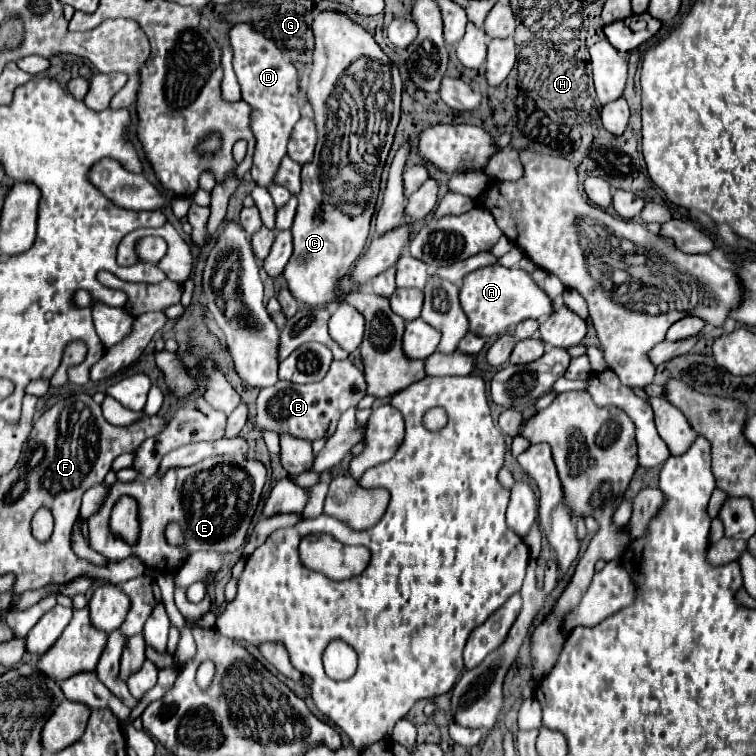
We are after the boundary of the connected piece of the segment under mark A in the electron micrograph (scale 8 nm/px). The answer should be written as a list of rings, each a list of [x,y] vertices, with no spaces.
[[[498,263],[476,269],[464,277],[460,287],[460,305],[470,321],[470,331],[478,337],[504,335],[510,325],[516,325],[522,319],[544,319],[552,313],[552,301],[526,271],[518,267],[506,269]]]

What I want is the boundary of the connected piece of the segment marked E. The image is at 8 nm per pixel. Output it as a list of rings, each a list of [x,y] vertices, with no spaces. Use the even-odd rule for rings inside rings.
[[[234,455],[210,457],[192,467],[170,469],[164,477],[154,475],[152,479],[134,479],[130,483],[116,481],[108,489],[102,505],[86,521],[90,547],[112,561],[125,558],[125,542],[108,531],[108,515],[120,495],[132,495],[140,507],[140,539],[136,547],[128,547],[128,555],[138,555],[148,569],[160,575],[176,575],[184,565],[184,559],[196,551],[234,553],[240,549],[246,539],[252,513],[258,507],[264,481],[266,467],[262,461]],[[168,523],[180,523],[180,527],[184,527],[182,547],[172,547],[166,541],[164,531]]]

